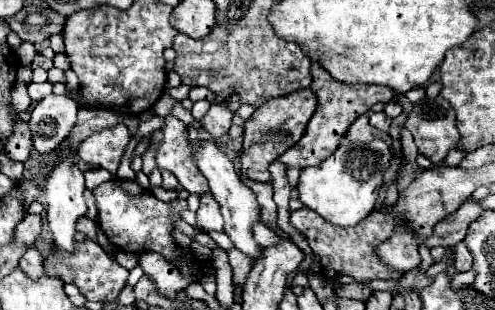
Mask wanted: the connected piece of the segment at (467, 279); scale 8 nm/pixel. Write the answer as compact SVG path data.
M473 269L462 272L462 273L456 273L452 278L452 288L454 290L458 290L458 288L461 287L461 285L473 285L475 279L475 272Z

